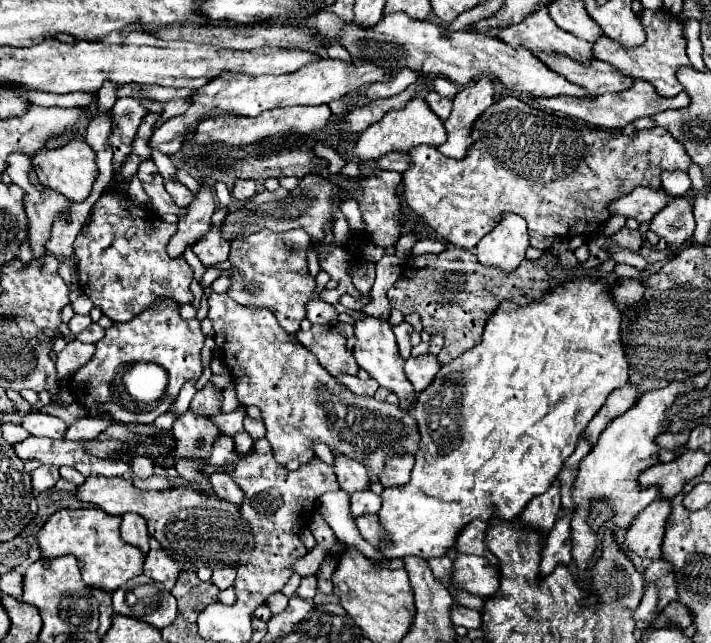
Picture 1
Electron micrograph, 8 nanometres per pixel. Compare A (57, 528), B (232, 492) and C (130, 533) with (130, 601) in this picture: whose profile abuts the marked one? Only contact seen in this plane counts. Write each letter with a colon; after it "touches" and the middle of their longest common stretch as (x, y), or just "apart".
A: touches (126, 581)
B: apart
C: apart

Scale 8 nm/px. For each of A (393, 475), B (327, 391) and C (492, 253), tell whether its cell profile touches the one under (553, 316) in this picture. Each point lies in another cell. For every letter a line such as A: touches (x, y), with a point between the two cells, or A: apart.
A: touches (409, 475)
B: touches (418, 431)
C: apart

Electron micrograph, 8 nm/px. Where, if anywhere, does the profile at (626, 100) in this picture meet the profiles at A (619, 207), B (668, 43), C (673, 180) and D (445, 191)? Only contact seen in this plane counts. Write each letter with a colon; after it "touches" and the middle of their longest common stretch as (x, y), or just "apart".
A: apart
B: touches (656, 89)
C: apart
D: touches (575, 118)

